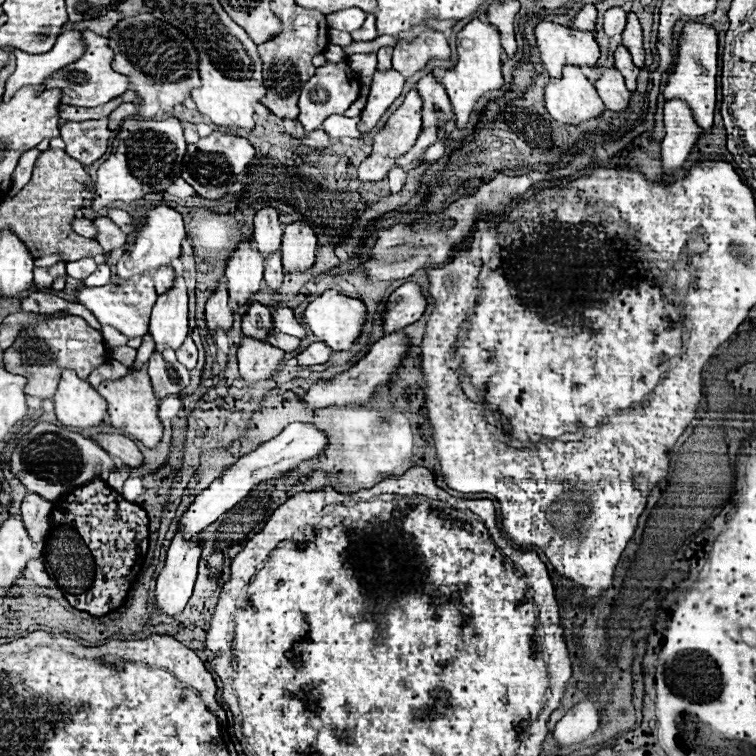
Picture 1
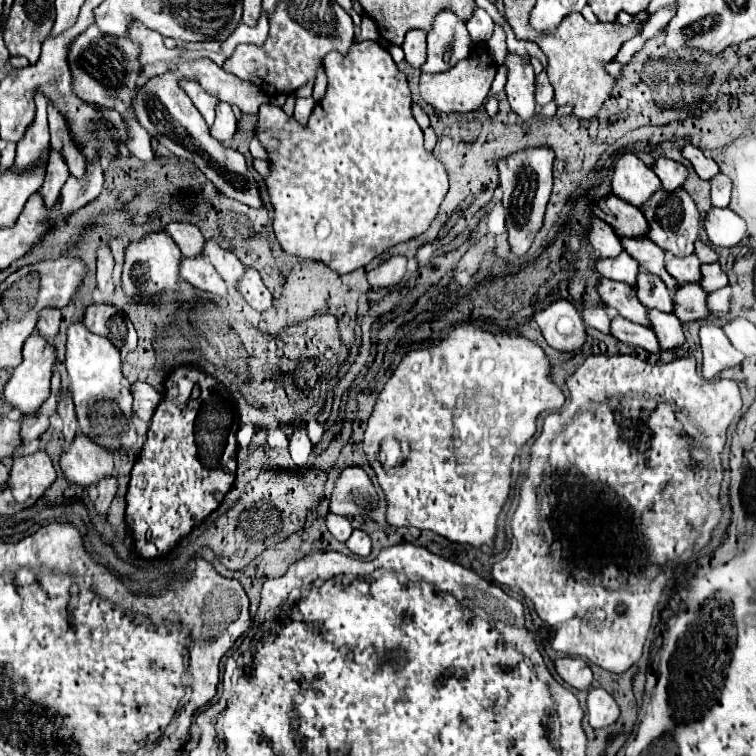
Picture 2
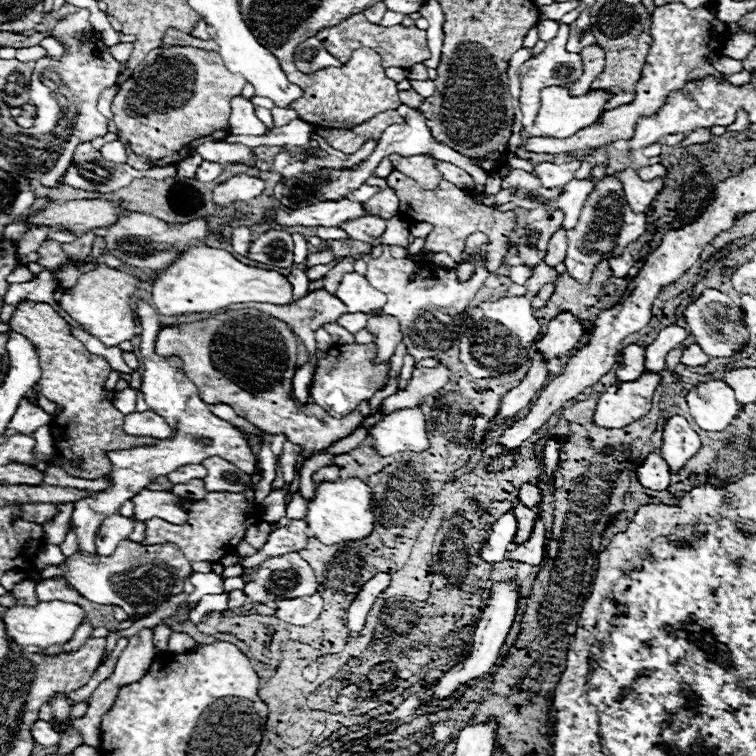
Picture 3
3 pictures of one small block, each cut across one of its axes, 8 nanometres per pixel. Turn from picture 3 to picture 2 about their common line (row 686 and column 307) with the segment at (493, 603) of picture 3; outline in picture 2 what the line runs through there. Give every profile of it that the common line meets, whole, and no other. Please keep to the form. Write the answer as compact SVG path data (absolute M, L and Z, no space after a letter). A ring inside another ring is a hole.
M294 428L294 432L290 434L290 446L288 446L288 450L290 450L290 456L296 462L296 466L302 468L308 462L308 456L312 452L312 442L310 442L306 430Z

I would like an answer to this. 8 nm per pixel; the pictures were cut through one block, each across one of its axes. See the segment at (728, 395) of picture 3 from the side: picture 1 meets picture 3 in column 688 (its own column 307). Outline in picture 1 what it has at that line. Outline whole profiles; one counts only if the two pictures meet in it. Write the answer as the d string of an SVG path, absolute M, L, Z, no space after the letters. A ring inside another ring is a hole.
M402 330L394 332L394 334L388 334L384 338L380 338L378 342L374 342L370 346L370 350L366 352L366 356L362 360L358 360L352 368L348 368L346 372L342 374L336 374L332 380L318 380L316 384L312 384L308 388L308 392L304 396L298 398L298 402L302 406L308 406L308 408L326 408L326 406L346 406L346 404L366 404L372 400L372 394L374 390L380 386L380 384L388 384L390 382L390 376L394 374L394 370L398 368L400 360L406 356L410 344L408 344L408 338L404 336Z

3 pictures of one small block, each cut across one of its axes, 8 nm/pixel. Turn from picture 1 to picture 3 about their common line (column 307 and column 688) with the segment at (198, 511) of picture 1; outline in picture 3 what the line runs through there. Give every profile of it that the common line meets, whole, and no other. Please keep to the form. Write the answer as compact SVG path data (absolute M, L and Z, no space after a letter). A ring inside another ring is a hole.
M674 414L664 424L664 440L660 448L660 454L668 462L670 470L678 472L680 468L684 468L686 460L690 460L698 448L700 448L698 434L682 416Z

